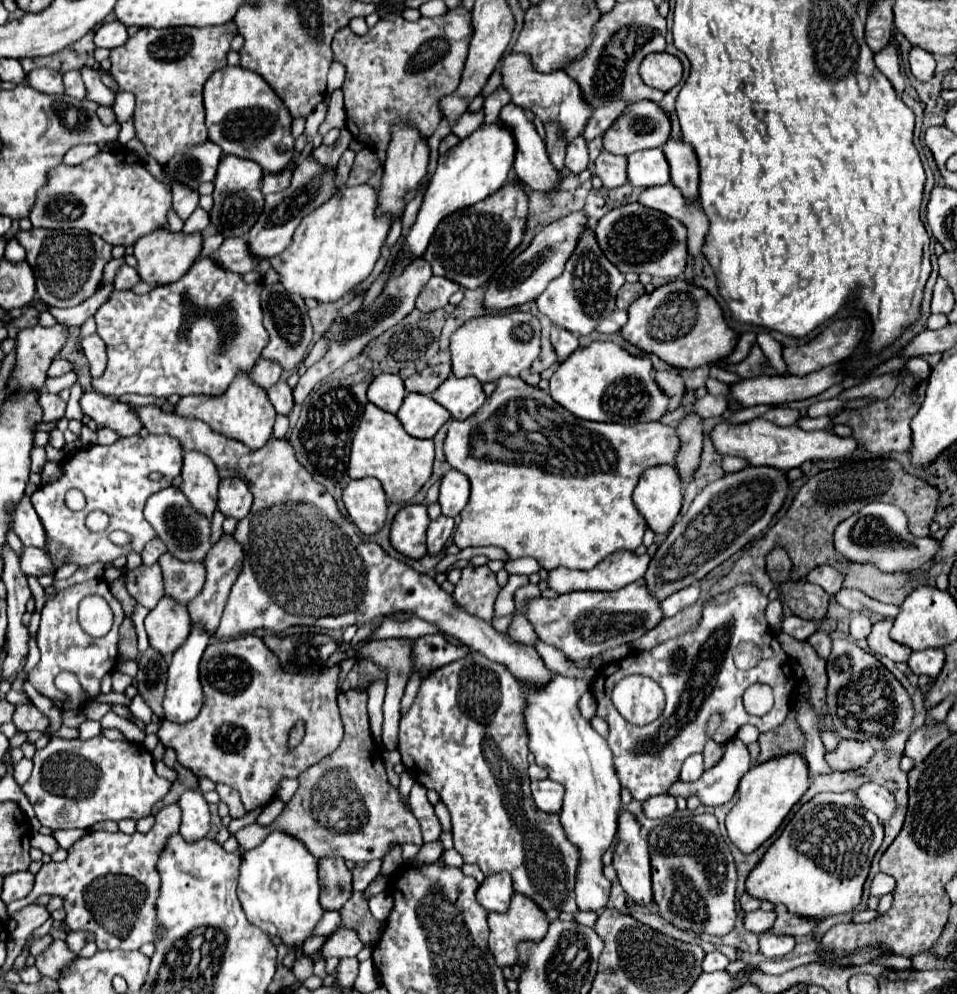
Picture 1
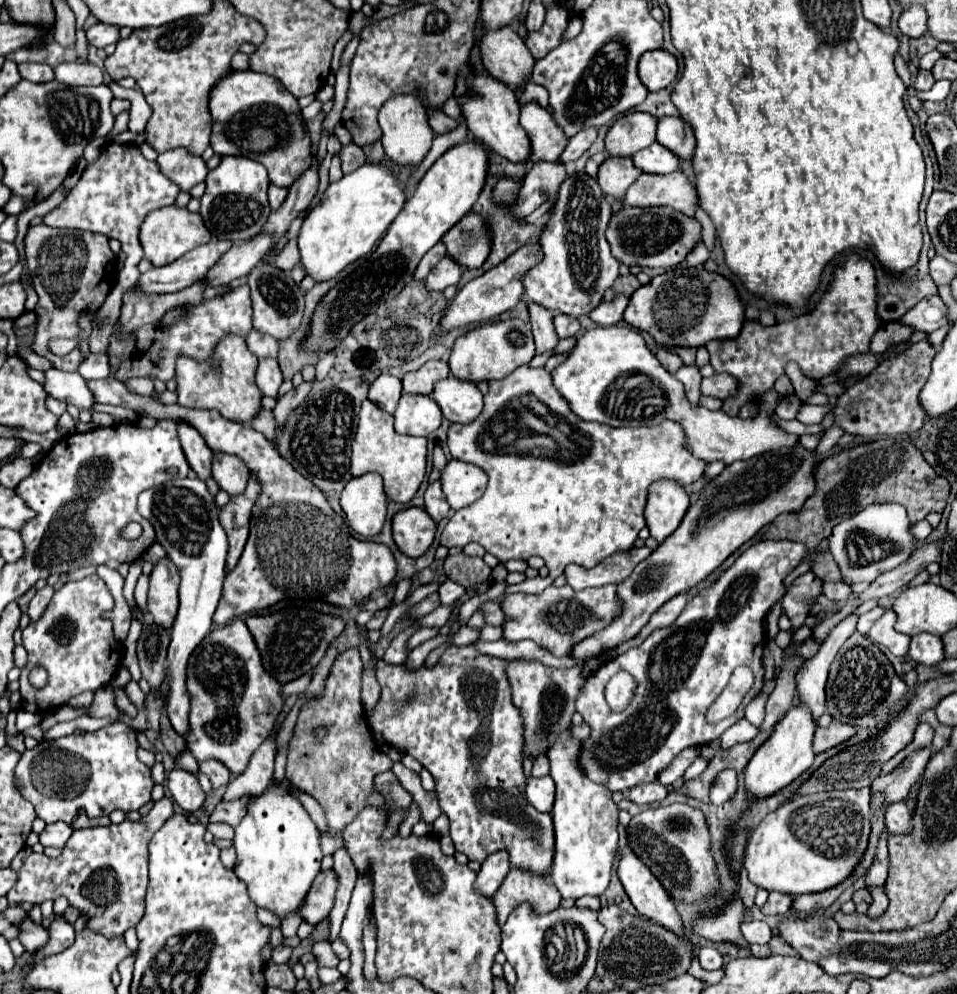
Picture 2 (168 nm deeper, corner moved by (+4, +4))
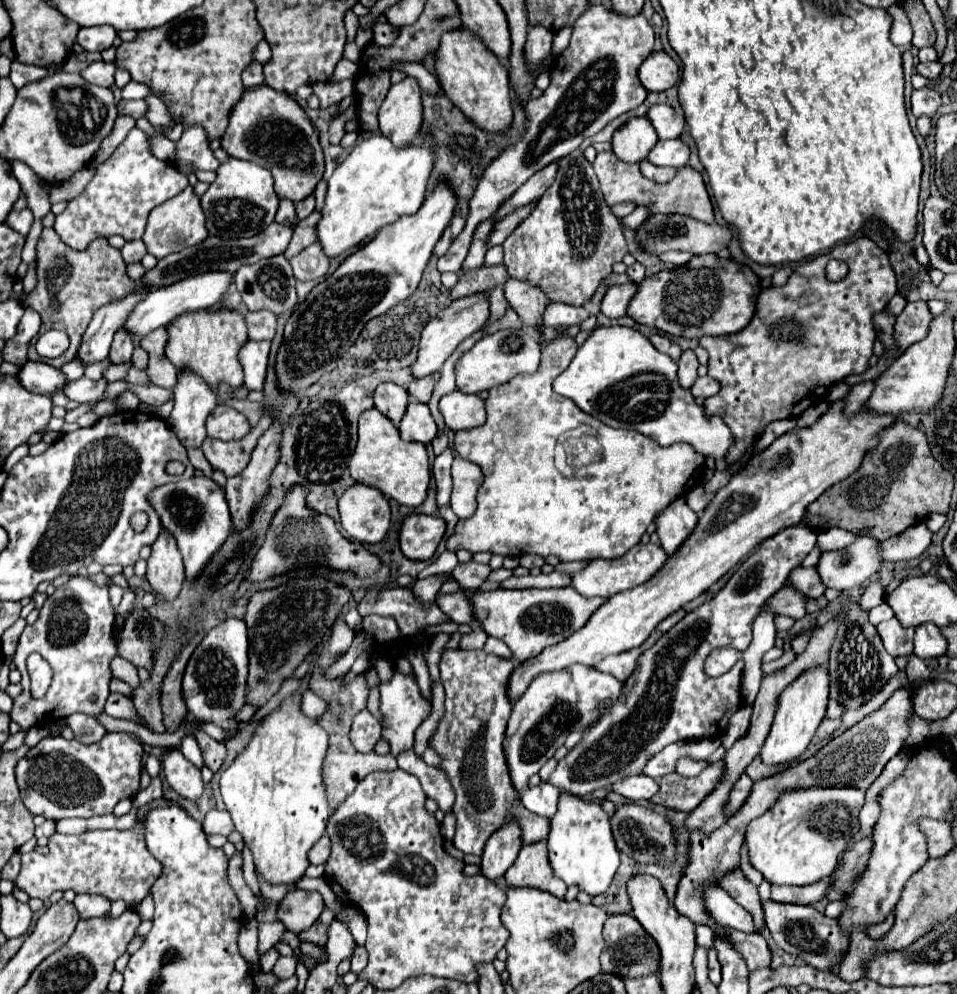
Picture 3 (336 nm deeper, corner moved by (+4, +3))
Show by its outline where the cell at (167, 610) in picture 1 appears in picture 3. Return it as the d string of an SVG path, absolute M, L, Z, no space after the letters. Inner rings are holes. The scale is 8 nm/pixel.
M167 532L159 534L159 540L151 546L153 552L147 560L147 582L151 584L153 592L167 602L173 602L185 580L183 560L179 556L179 548L175 538L167 536Z

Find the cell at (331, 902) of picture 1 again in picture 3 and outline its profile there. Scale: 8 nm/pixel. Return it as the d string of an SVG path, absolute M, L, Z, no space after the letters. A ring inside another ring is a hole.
M295 888L287 892L283 902L279 904L279 920L287 926L287 930L299 934L303 930L309 930L313 922L321 916L325 904L323 896L319 892L307 892L301 888Z

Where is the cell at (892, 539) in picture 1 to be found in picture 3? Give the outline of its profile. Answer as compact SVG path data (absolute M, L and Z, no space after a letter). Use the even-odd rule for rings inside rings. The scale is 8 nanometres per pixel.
M857 532L855 542L843 550L825 552L819 558L817 570L823 576L823 584L835 590L849 590L865 584L883 568L881 542L869 532Z

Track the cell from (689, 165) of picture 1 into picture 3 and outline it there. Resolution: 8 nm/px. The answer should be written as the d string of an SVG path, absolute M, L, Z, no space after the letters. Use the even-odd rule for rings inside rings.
M667 104L651 106L651 110L647 112L647 118L655 126L659 138L673 138L675 140L675 138L681 138L683 130L685 130L683 114L679 114L677 110L673 110Z

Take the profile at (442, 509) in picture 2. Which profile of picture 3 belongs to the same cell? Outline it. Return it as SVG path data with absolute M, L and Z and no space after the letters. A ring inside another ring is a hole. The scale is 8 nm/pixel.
M445 450L433 462L437 508L443 508L443 506L449 504L449 496L451 496L451 474L449 474L449 468L451 468L451 462L453 462L453 452L451 450Z

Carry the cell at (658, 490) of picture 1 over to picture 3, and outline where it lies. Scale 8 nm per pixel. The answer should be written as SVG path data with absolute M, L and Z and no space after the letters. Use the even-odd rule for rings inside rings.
M685 498L673 500L665 510L655 516L659 542L667 554L673 554L679 544L693 532L697 514L687 506Z

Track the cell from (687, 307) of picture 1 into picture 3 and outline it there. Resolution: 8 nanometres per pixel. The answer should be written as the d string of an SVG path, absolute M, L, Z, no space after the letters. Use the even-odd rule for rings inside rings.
M701 254L681 268L661 270L645 278L627 306L627 316L675 338L727 336L741 332L749 324L757 296L759 278L747 266L721 260L715 254Z

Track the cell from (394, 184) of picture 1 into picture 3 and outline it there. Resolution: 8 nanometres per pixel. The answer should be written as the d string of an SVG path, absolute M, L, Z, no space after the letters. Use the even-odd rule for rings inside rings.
M407 76L403 82L393 84L385 102L379 108L379 130L397 148L413 144L423 124L421 90L417 80Z

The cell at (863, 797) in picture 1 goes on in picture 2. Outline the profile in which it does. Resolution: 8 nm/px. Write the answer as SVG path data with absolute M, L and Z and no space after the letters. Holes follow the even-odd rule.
M903 801L897 803L897 805L895 803L889 805L889 809L887 809L887 829L893 835L911 833L913 831L911 829L911 825L913 825L911 821L913 821L913 815L909 813L909 809L907 809L907 805Z

